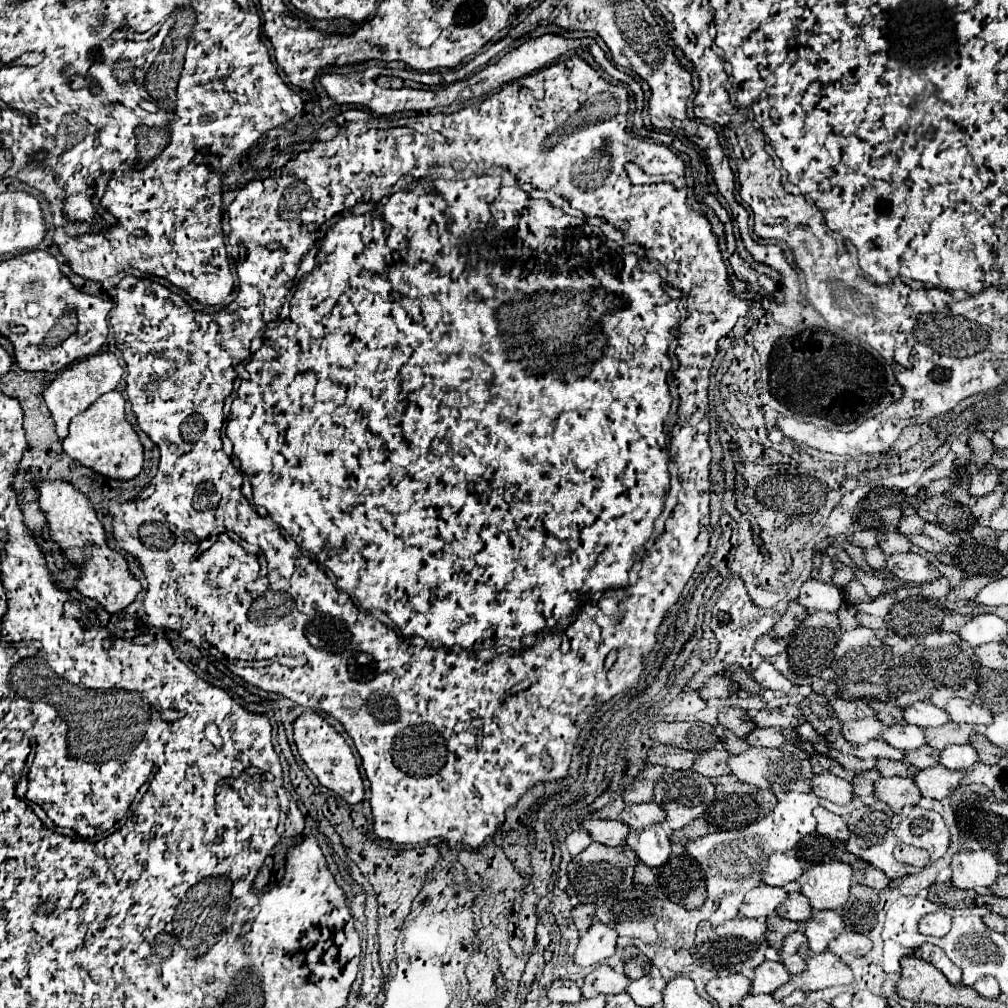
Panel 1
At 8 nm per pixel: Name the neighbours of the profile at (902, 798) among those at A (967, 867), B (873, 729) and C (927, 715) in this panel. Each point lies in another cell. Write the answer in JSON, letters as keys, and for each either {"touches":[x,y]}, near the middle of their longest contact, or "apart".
{"A":"apart","B":"apart","C":"apart"}

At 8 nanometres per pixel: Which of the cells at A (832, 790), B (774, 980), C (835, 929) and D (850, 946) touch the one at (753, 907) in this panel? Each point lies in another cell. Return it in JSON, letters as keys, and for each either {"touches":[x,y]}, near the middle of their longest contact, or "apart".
{"A":"apart","B":"apart","C":"apart","D":"apart"}

